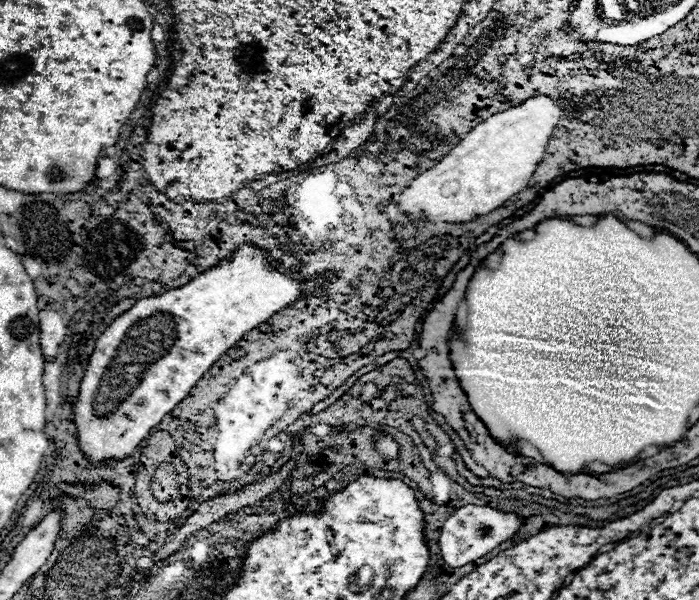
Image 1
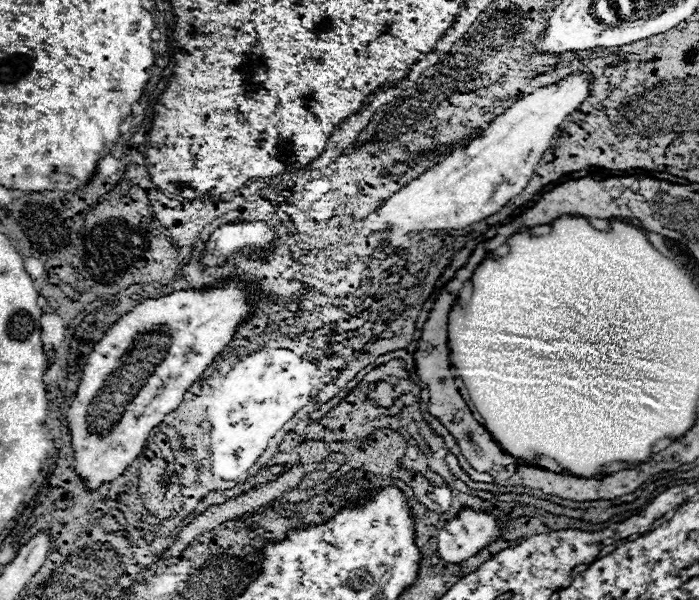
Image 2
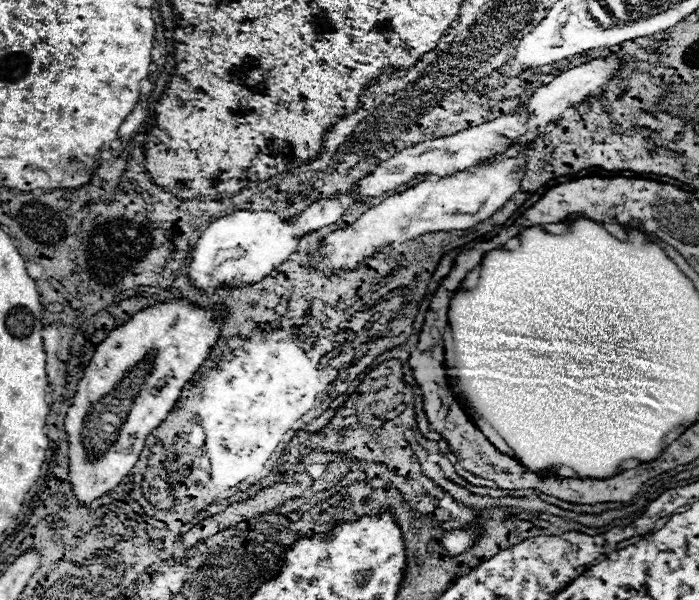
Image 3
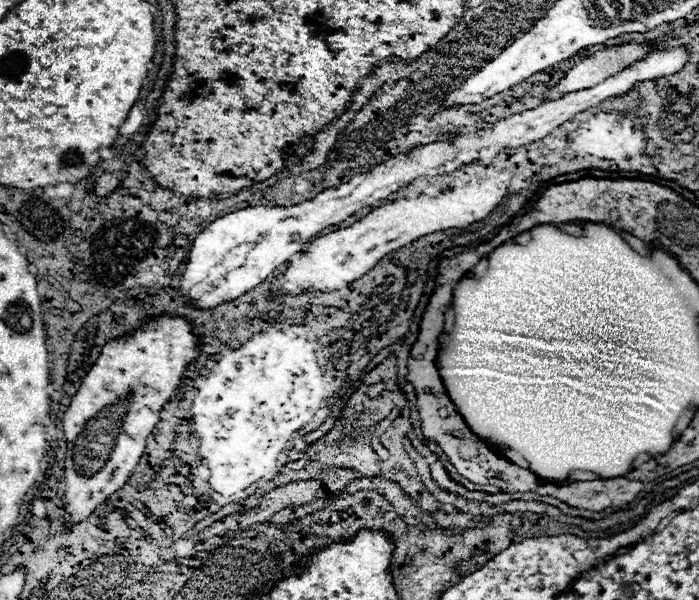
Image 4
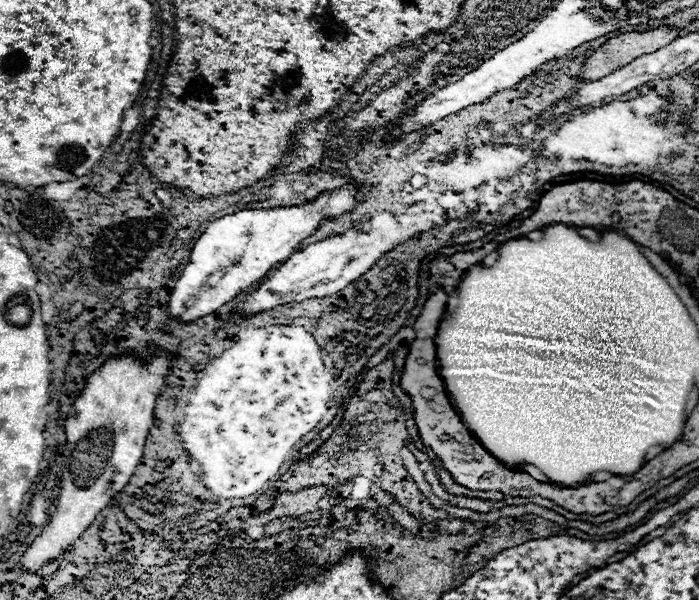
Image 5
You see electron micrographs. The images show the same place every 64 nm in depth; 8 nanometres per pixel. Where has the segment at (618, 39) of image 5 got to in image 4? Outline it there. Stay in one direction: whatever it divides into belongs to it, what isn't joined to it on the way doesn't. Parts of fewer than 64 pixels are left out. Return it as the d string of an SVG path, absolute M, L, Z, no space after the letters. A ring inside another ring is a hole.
M624 42L618 46L604 46L602 50L594 52L592 56L584 58L580 64L576 64L550 92L548 100L558 100L566 92L582 90L600 84L602 80L610 78L612 74L624 70L634 60L644 58L652 50L650 44L638 44L638 42Z

